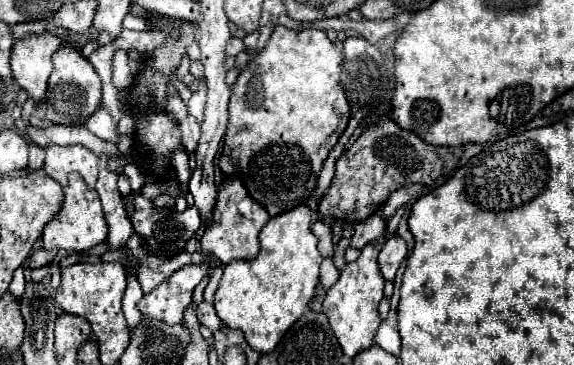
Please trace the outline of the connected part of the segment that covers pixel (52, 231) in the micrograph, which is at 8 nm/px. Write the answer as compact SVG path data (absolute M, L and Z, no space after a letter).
M74 171L68 175L68 187L64 191L66 191L66 201L62 205L60 215L44 227L44 235L42 235L44 249L84 251L102 243L108 237L108 225L104 221L104 211L102 211L96 189L90 189L80 177L80 173Z

